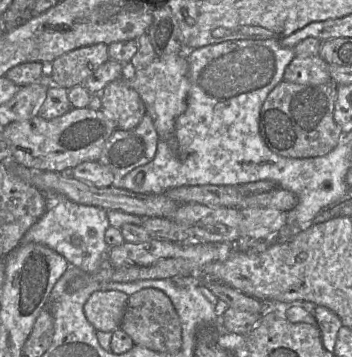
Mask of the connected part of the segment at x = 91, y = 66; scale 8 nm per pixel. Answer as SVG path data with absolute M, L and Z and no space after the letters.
M104 43L80 47L59 56L47 65L46 76L53 85L70 89L81 85L109 59L108 45Z

